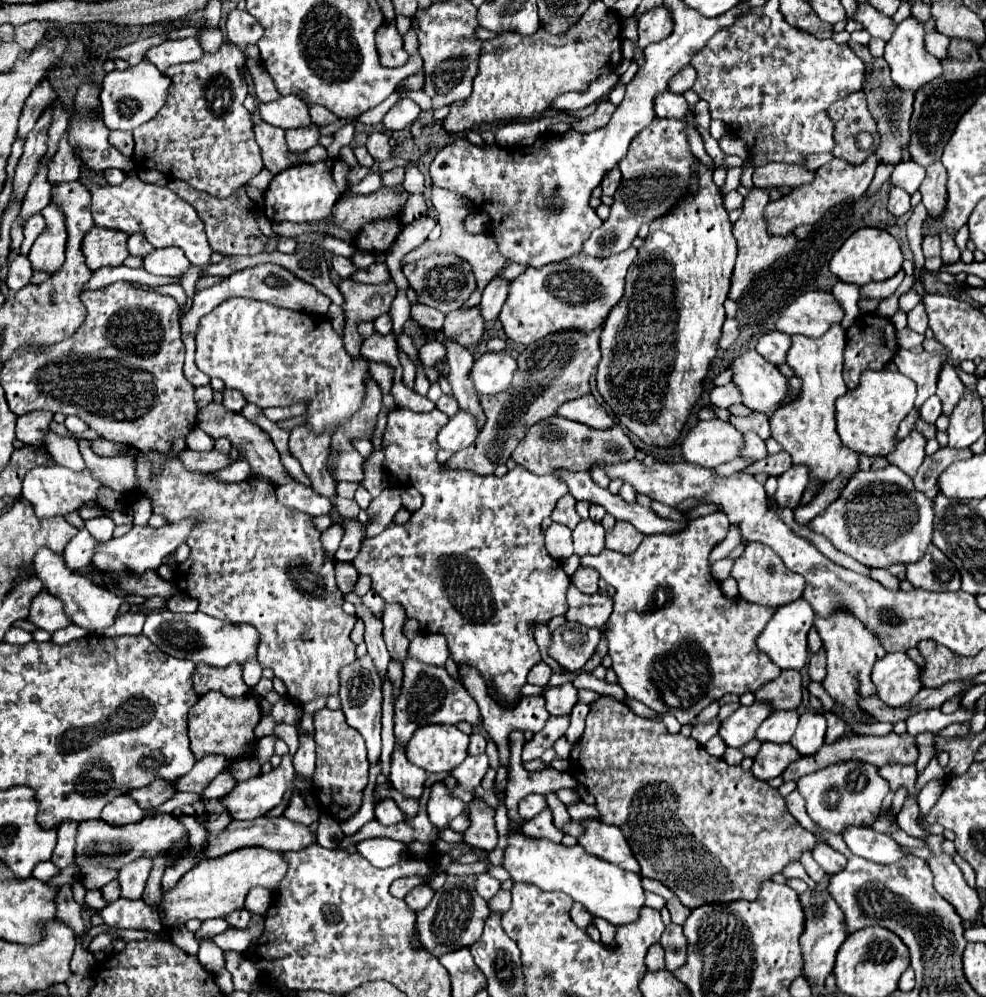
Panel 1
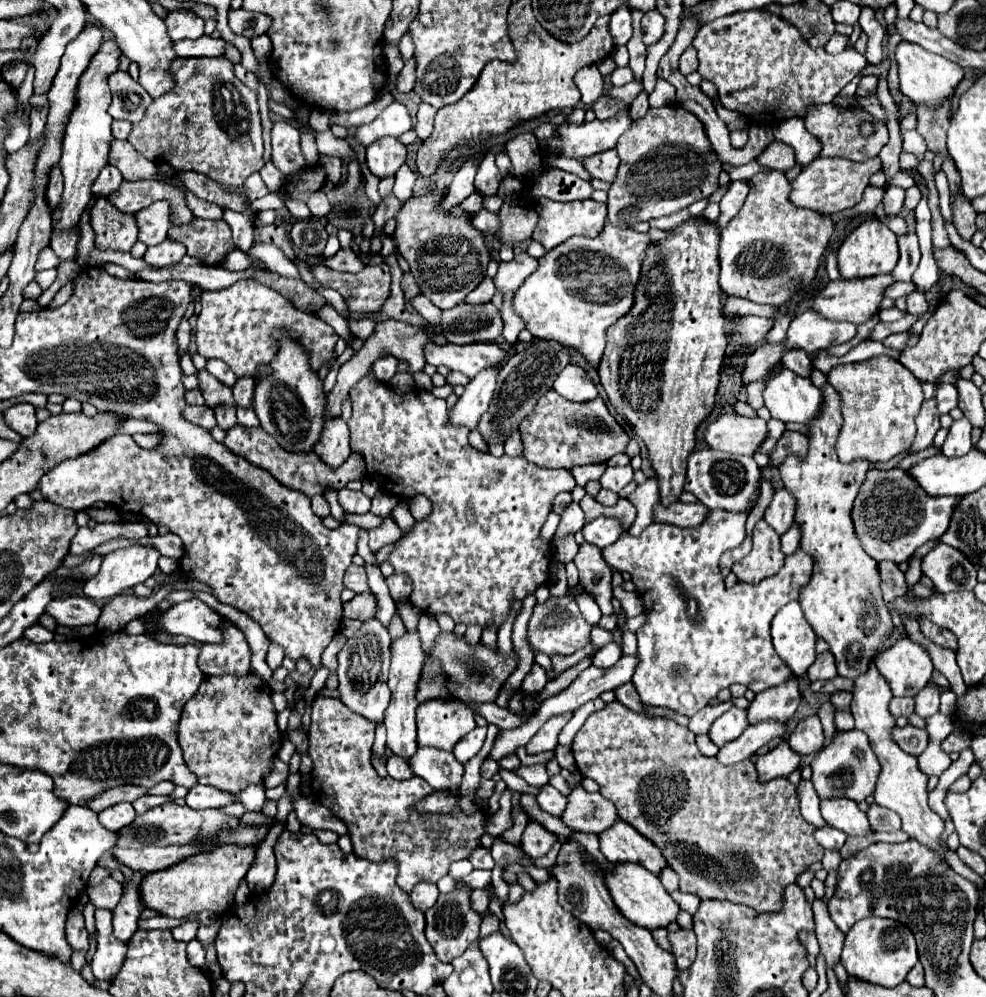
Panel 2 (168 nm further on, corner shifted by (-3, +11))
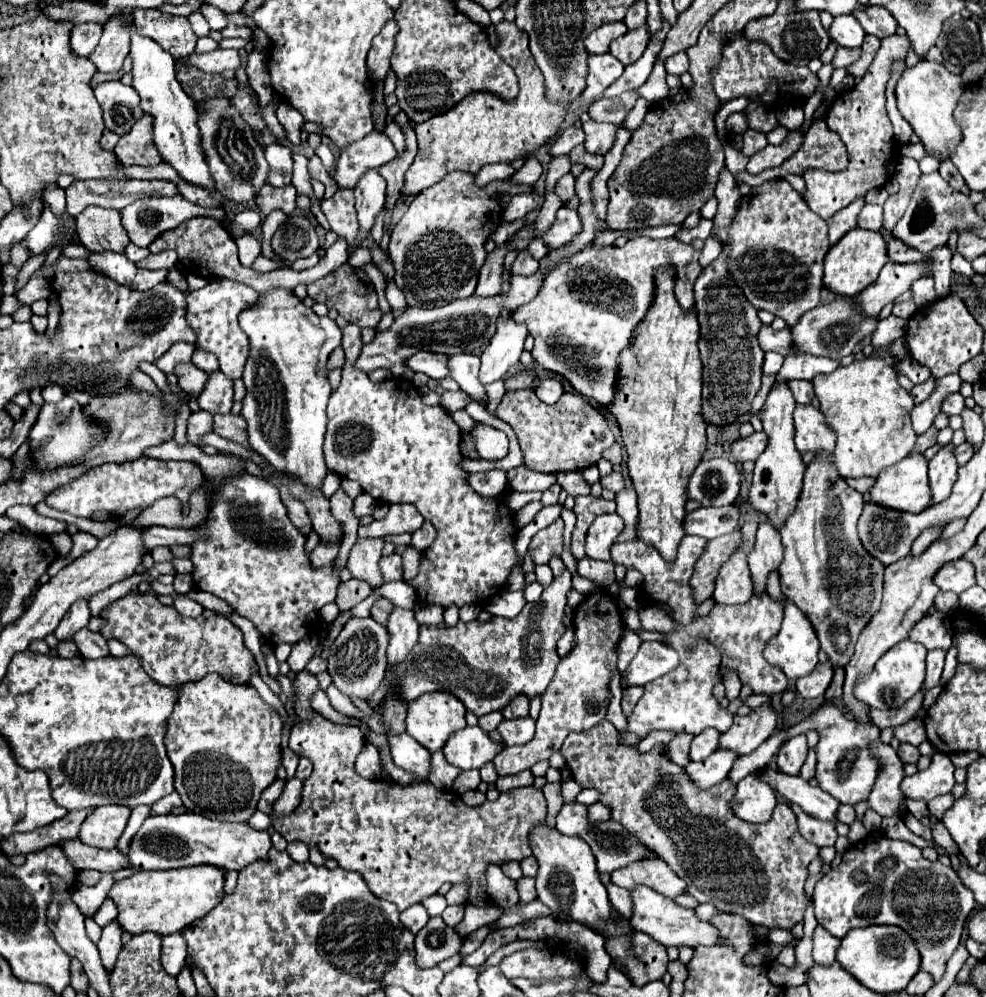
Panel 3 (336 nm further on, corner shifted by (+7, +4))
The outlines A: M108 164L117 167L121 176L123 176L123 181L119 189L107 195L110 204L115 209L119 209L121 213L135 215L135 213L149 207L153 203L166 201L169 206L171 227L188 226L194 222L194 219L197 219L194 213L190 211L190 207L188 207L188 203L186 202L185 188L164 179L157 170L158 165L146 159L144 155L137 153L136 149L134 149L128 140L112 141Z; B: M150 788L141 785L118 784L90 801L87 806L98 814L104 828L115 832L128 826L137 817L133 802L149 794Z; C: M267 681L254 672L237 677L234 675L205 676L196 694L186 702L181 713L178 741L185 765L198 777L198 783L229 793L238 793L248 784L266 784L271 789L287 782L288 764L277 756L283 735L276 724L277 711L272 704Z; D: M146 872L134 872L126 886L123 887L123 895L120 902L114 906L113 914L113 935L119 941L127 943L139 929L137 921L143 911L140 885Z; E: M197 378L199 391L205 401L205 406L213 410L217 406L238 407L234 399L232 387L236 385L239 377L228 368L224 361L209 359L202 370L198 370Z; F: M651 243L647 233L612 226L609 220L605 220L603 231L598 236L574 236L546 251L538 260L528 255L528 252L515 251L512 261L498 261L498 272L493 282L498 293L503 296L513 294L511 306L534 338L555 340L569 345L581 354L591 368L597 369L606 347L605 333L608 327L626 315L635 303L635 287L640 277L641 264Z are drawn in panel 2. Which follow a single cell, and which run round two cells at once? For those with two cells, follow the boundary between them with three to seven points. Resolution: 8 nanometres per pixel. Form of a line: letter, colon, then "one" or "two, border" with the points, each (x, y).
A: two, border (163, 179), (143, 179), (123, 180)
B: two, border (132, 803), (128, 801), (114, 803), (97, 813)
C: two, border (276, 756), (272, 759), (270, 768), (262, 779), (263, 781)
D: one
E: two, border (205, 367), (219, 380), (231, 387)
F: two, border (538, 260), (536, 268), (512, 293)

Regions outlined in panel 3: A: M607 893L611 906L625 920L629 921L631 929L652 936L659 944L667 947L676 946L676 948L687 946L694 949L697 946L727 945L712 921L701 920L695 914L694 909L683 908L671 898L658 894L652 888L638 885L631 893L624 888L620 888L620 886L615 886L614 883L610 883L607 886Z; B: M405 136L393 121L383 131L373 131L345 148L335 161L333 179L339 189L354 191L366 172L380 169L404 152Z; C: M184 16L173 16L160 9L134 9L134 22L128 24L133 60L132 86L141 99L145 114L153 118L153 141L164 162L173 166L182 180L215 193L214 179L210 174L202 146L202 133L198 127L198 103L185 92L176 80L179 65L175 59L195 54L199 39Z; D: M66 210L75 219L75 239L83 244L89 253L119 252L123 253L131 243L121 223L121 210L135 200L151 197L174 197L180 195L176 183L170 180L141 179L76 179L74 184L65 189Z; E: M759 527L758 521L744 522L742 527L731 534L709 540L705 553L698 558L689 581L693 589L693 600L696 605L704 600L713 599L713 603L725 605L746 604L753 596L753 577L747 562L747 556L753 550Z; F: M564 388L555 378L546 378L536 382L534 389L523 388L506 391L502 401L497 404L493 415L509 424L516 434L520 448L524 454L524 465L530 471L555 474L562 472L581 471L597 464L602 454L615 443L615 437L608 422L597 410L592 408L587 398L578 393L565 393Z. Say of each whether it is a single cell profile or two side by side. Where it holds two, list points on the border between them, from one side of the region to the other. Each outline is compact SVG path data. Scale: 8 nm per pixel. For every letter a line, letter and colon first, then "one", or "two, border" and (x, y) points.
A: two, border (631, 893), (632, 914), (630, 921)
B: two, border (384, 130), (391, 142), (398, 154)
C: two, border (132, 23), (141, 35), (153, 39), (175, 58)
D: two, border (120, 211), (98, 205), (89, 205), (75, 219)
E: two, border (739, 528), (739, 544), (720, 565), (714, 580), (711, 598)
F: two, border (534, 388), (535, 395), (546, 403), (552, 403), (565, 393)

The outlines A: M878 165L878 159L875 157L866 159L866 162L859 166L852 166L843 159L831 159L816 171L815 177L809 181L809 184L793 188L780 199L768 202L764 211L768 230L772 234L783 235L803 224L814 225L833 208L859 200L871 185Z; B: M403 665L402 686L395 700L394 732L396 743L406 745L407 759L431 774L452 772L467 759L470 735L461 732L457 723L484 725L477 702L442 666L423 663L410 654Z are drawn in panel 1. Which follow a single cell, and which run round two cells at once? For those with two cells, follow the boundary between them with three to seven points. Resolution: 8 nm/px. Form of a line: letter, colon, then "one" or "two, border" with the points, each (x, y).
A: one
B: two, border (456, 725), (442, 723), (421, 725), (410, 736), (406, 745)

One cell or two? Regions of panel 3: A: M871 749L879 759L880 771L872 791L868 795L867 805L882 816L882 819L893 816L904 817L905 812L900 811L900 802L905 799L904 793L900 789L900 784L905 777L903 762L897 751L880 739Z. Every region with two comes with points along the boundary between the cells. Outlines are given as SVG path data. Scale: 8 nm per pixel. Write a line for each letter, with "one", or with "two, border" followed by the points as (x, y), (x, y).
A: one

